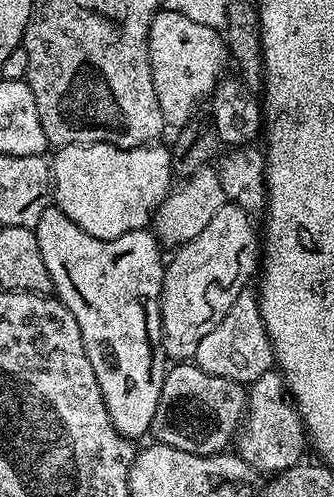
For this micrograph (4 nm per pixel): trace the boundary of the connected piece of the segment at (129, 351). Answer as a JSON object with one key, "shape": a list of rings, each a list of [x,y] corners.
{"shape":[[[56,205],[43,209],[35,230],[56,298],[79,321],[83,349],[87,349],[87,361],[95,369],[95,381],[99,381],[115,429],[134,441],[140,440],[140,435],[148,436],[167,378],[163,352],[155,345],[154,332],[149,332],[149,315],[161,314],[165,276],[162,244],[149,229],[114,239],[96,239],[79,229]]]}

